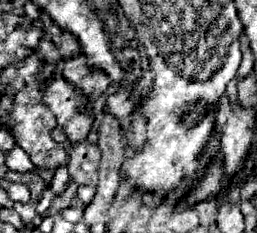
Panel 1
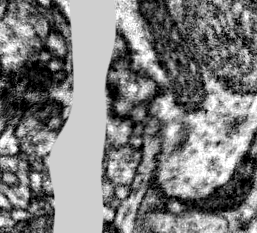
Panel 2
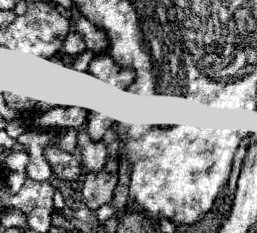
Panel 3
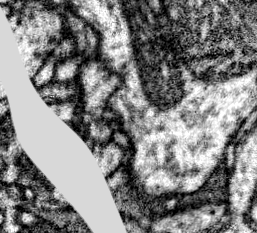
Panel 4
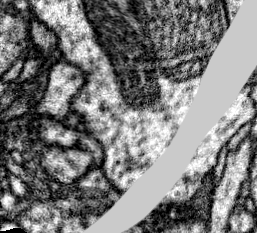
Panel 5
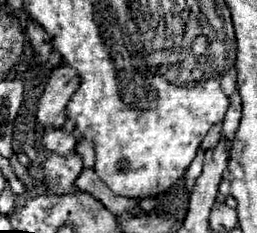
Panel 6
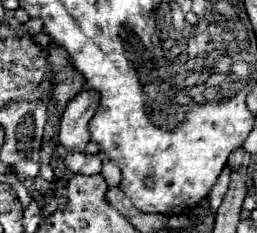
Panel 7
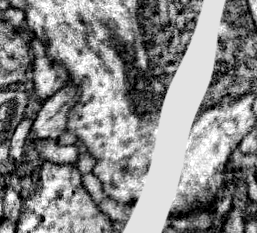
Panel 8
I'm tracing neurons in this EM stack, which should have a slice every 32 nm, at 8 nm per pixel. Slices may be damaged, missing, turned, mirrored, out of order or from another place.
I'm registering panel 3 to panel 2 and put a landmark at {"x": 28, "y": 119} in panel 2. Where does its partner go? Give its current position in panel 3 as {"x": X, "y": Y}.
{"x": 49, "y": 144}

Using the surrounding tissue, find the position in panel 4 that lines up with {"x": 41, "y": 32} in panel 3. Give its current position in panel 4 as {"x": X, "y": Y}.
{"x": 37, "y": 32}

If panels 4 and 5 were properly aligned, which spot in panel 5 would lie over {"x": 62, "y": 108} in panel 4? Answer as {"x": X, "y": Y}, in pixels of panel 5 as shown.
{"x": 24, "y": 103}

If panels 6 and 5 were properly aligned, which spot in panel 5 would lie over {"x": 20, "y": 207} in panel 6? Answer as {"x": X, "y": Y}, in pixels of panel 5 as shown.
{"x": 22, "y": 206}

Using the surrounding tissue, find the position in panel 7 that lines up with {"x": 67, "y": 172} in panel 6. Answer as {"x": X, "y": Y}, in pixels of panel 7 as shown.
{"x": 94, "y": 190}

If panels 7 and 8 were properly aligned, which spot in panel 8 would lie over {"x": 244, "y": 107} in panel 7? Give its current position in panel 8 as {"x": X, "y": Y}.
{"x": 250, "y": 107}

